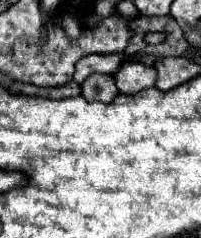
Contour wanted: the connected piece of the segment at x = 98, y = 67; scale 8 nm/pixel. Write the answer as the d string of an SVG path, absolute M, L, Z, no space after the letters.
M95 53L95 55L85 55L77 61L75 65L75 75L73 79L77 83L83 83L87 75L91 73L115 73L117 67L123 61L123 53Z

